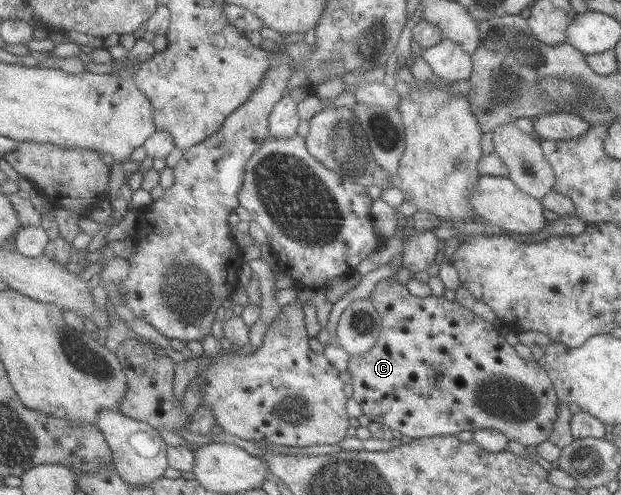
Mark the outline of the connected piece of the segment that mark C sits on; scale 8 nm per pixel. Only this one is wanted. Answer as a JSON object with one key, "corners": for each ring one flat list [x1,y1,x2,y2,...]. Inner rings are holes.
{"corners":[[386,277,379,280,369,295,369,302,373,304,381,315,381,334,373,348,364,354,349,355,349,363,346,372,350,375,349,384,351,385,352,396,360,405,362,414,369,421,385,424,390,430,398,430,400,434,411,439,434,437,434,436,454,436,462,430,474,431,476,429,494,429,498,430,508,438,514,440,524,447,540,444,547,441,550,437,554,421,557,417,560,401,555,395,552,383,548,378,547,372,534,360,528,360,518,356,514,347,510,346,494,328,493,324,483,320,479,315,474,314,460,306,456,301,448,302,443,296,426,296,426,298,416,298,406,290,403,284,400,284,395,277]]}

